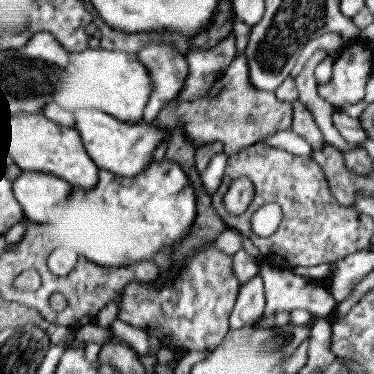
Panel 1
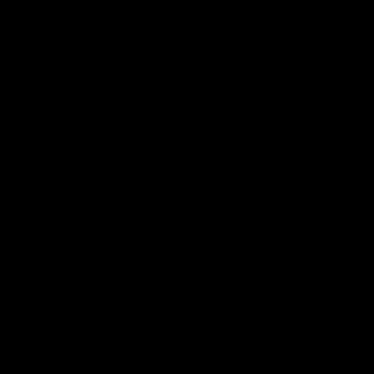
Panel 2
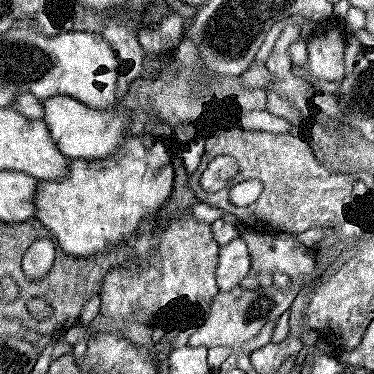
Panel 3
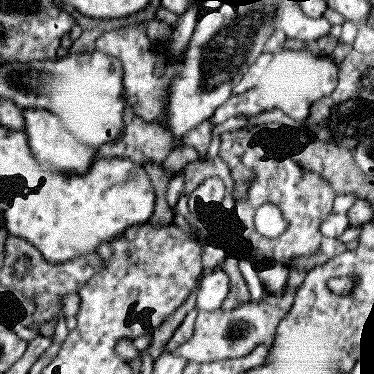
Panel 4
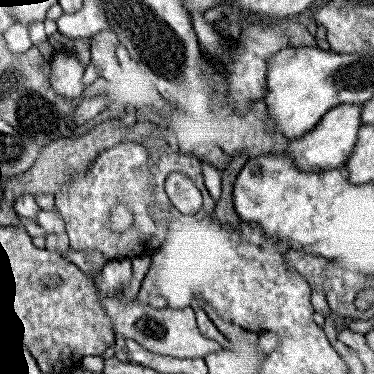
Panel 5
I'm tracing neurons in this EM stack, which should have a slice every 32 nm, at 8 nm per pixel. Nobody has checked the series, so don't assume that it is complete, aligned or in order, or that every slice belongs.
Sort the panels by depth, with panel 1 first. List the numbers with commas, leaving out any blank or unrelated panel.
1, 3, 5, 4

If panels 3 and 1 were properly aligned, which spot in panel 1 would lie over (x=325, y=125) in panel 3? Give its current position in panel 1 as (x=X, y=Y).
(x=342, y=149)

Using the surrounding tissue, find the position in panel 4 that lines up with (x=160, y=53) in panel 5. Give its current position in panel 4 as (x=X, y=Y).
(x=227, y=56)

